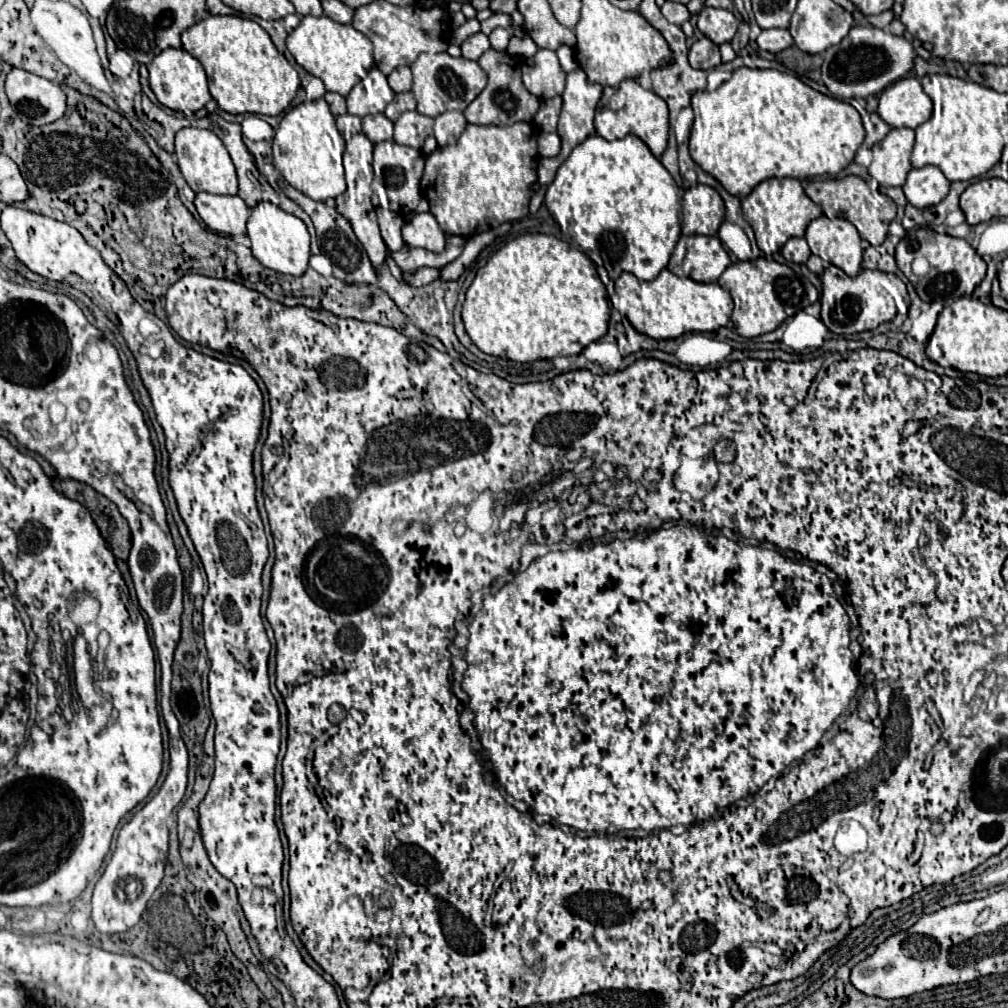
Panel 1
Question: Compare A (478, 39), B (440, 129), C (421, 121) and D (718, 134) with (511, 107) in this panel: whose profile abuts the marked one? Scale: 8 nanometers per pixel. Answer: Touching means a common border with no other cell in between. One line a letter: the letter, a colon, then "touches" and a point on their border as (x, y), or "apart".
A: touches (483, 53)
B: touches (465, 117)
C: apart
D: apart

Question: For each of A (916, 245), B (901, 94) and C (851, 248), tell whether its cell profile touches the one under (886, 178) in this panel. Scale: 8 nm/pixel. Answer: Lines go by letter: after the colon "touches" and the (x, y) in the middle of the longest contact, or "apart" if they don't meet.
A: apart
B: touches (903, 127)
C: apart

